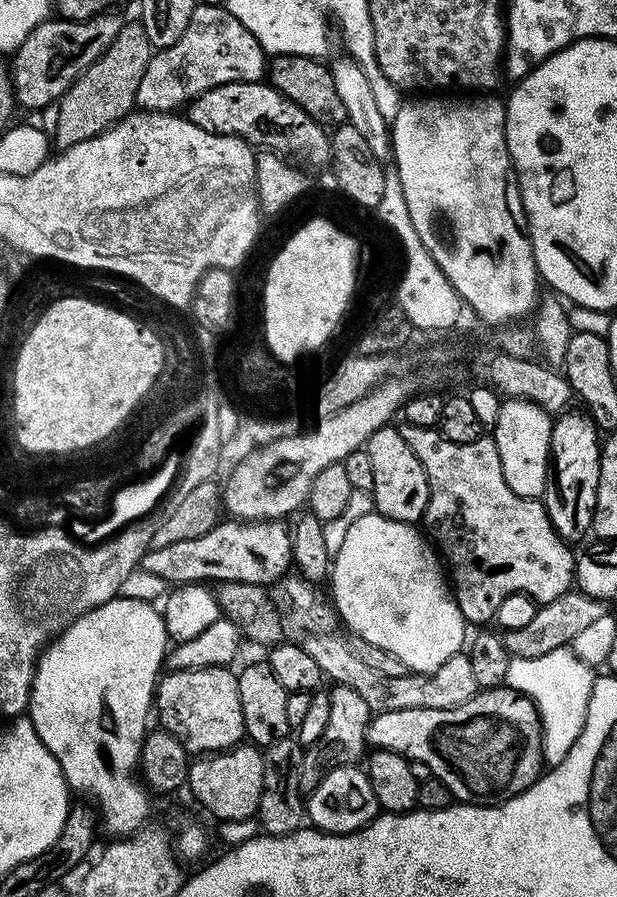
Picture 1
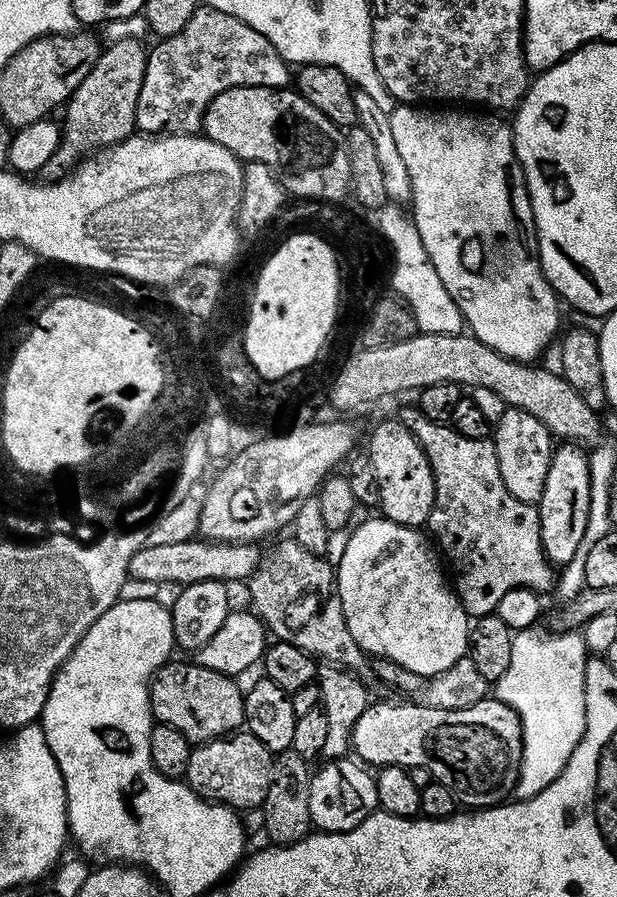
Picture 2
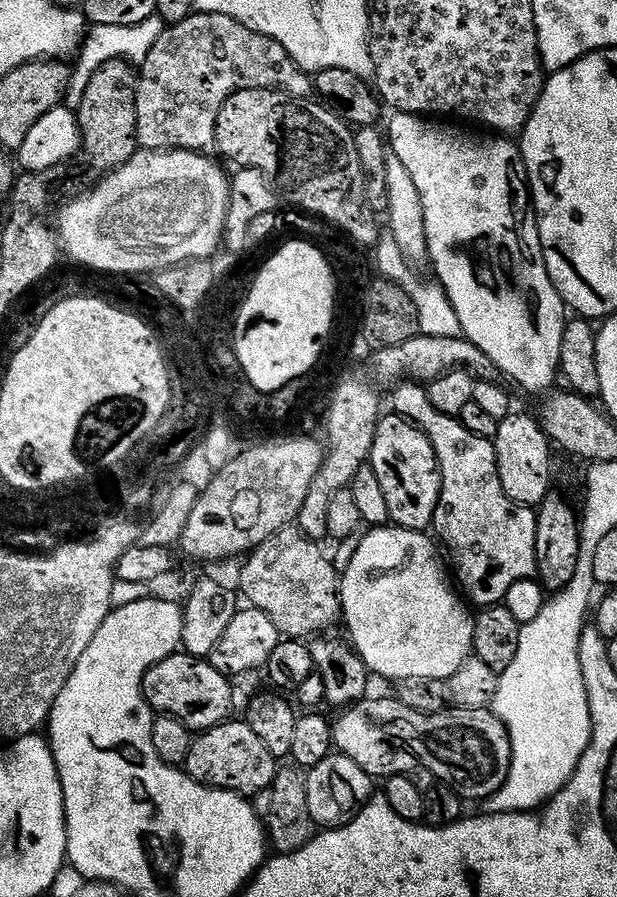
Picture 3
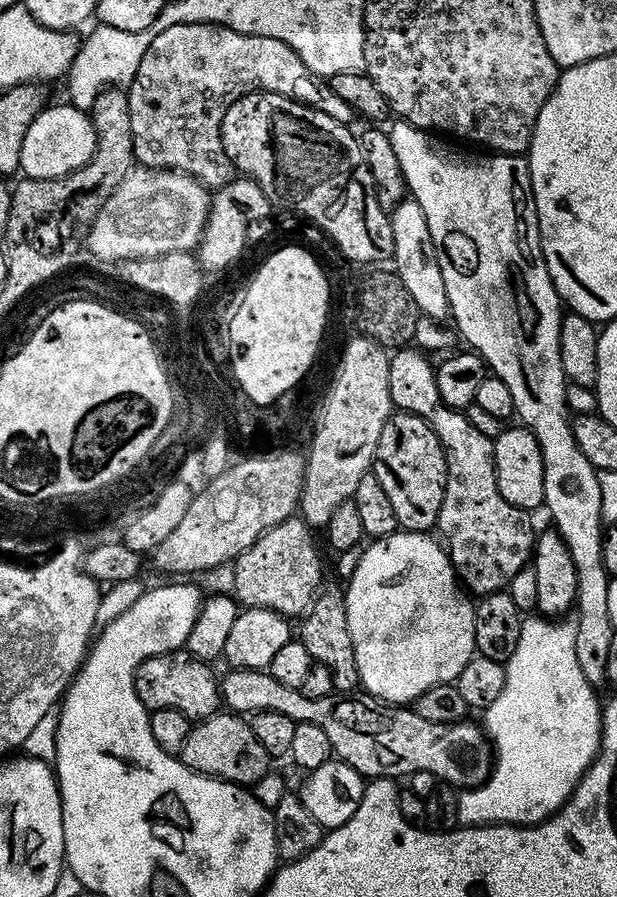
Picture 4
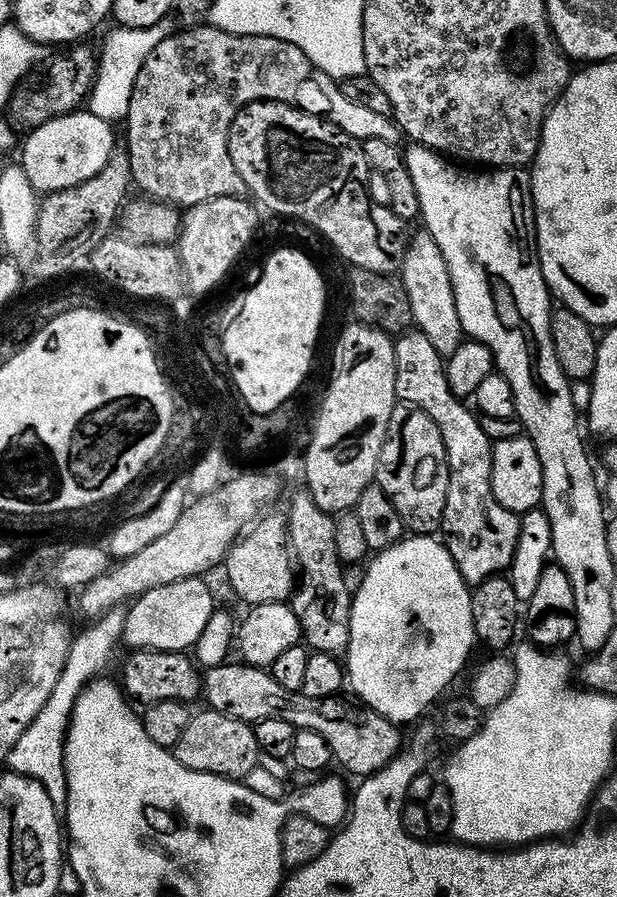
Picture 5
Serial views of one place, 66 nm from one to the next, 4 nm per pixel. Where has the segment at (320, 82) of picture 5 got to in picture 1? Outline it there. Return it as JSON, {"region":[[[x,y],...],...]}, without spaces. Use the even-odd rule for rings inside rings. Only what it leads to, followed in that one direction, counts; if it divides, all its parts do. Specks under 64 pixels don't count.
{"region":[[[200,2],[197,3],[194,14],[190,14],[190,22],[182,38],[178,38],[174,46],[153,51],[149,65],[146,66],[146,72],[138,85],[135,107],[146,112],[172,114],[191,104],[194,98],[206,94],[206,90],[214,86],[243,80],[254,83],[263,81],[265,76],[266,53],[264,47],[258,42],[258,38],[254,38],[254,34],[250,34],[250,30],[246,30],[246,26],[242,26],[242,22],[238,22],[238,18],[234,18],[234,14],[230,14],[227,7],[220,5],[219,8],[216,4]]]}

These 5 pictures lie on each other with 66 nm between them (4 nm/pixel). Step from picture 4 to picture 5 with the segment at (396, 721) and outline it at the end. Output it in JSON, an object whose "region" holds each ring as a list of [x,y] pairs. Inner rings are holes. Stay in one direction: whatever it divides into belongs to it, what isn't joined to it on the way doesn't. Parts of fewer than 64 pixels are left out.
{"region":[[[225,662],[203,669],[202,696],[208,699],[207,707],[211,711],[249,722],[262,718],[282,718],[282,722],[290,722],[296,729],[315,730],[326,738],[333,761],[337,765],[340,763],[346,771],[353,772],[356,778],[380,771],[401,751],[399,730],[386,717],[368,708],[359,708],[355,699],[343,700],[340,694],[306,698],[306,694],[286,690],[286,686],[274,682],[271,671],[243,662],[232,663]]]}

